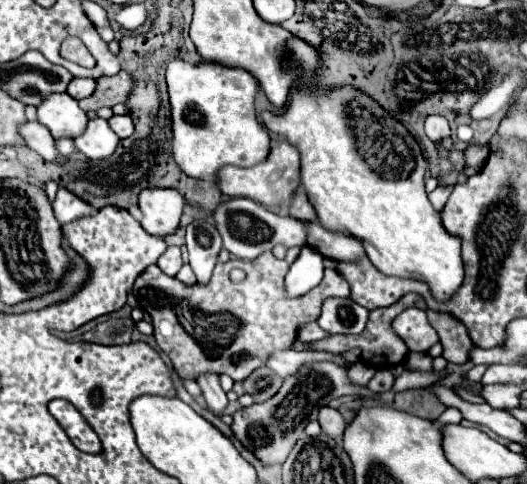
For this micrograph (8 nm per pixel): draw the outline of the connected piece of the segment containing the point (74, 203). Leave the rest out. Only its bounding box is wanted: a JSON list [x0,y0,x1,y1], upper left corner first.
[53,188,95,224]

